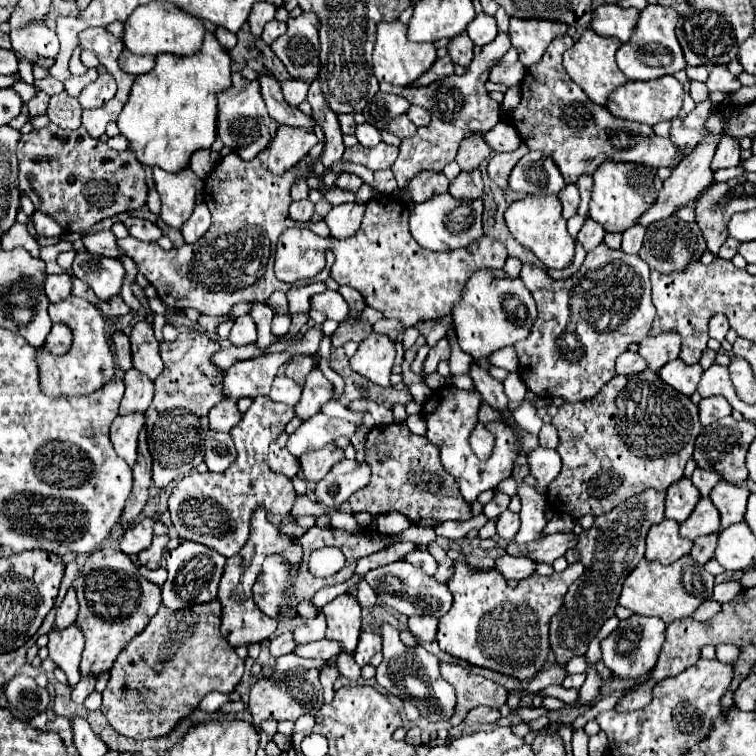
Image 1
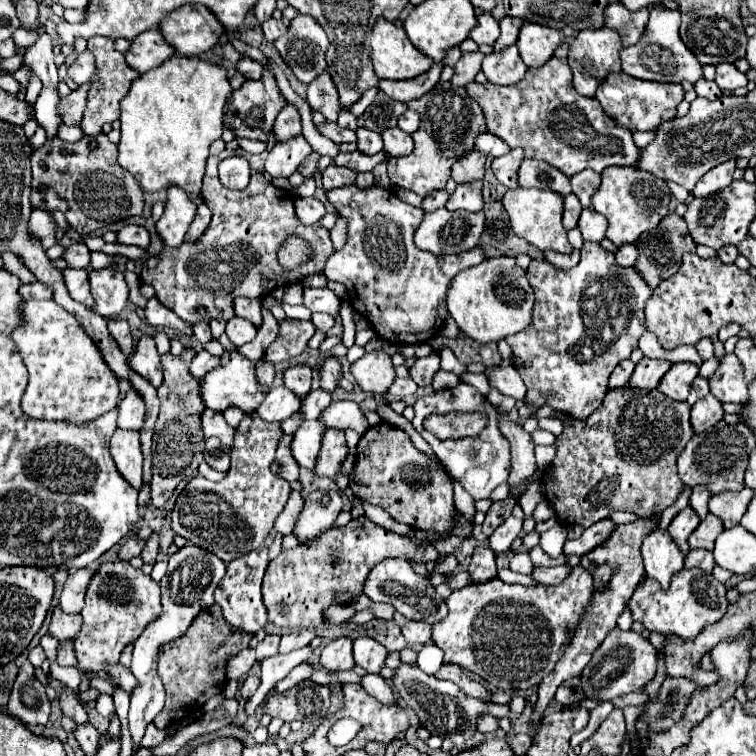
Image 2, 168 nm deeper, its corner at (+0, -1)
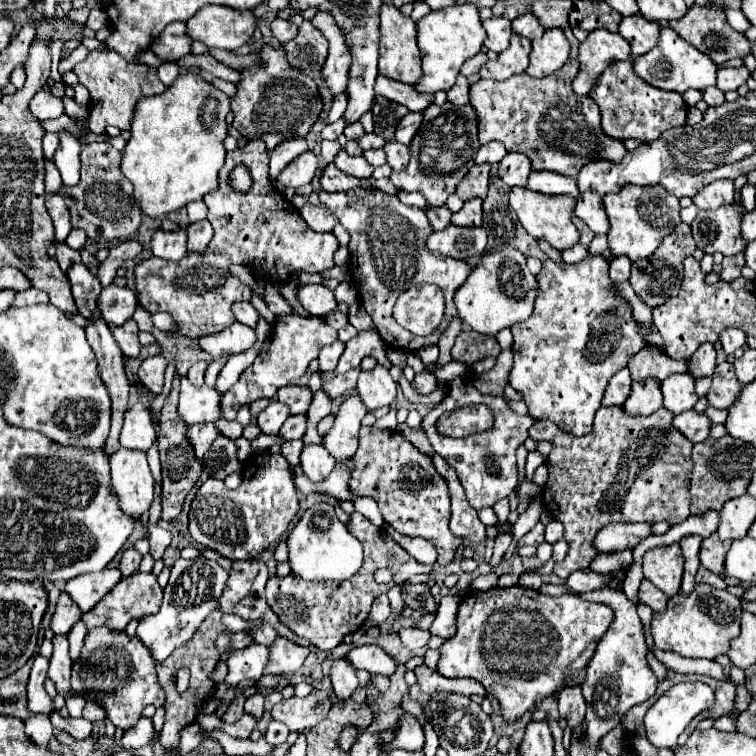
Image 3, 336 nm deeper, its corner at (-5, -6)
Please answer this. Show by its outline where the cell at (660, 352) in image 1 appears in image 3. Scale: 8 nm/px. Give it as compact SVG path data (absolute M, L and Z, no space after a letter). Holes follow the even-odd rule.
M646 379L632 383L630 397L624 401L624 411L628 415L652 415L662 407L662 391L658 381Z

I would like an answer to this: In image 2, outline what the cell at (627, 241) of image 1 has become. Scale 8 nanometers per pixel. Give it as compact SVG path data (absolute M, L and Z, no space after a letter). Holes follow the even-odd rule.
M619 246L619 252L615 254L615 260L621 264L621 266L633 266L635 260L637 260L637 246Z

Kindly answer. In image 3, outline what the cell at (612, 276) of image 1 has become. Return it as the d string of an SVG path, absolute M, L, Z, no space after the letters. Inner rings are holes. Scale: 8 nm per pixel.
M590 257L576 265L544 261L542 271L536 275L538 297L532 315L524 323L512 327L514 333L514 367L510 371L510 385L522 395L528 413L534 419L548 419L570 435L586 435L592 431L592 421L600 409L604 389L612 375L628 365L628 359L636 355L646 341L638 333L630 307L624 299L614 295L612 281L608 277L608 259Z

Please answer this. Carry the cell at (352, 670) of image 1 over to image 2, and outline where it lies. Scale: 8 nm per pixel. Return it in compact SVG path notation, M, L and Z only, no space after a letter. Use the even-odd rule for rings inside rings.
M365 674L361 678L361 686L365 688L365 692L373 698L377 698L383 704L397 704L393 690L385 684L385 680L379 674Z

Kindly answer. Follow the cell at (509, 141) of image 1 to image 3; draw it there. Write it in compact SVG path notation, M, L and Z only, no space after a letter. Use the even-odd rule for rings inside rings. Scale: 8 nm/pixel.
M492 141L492 143L486 143L486 145L480 147L480 151L478 151L474 163L476 163L476 165L480 165L480 163L498 163L504 155L506 155L504 145Z

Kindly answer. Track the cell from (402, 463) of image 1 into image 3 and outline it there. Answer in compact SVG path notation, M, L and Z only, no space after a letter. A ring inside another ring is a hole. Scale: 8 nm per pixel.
M360 429L360 447L354 455L354 471L350 475L350 491L354 495L374 497L384 521L402 535L422 537L434 543L438 551L438 565L452 563L462 539L448 529L450 495L448 485L436 473L432 459L420 453L398 431L390 429Z

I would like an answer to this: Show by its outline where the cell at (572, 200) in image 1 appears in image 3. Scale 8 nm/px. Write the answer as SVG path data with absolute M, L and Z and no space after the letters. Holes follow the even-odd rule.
M572 217L572 221L574 221L574 225L578 227L578 231L580 231L580 243L584 245L584 247L588 247L590 245L590 241L594 239L594 235L592 235L592 231L588 229L588 225L584 223L584 221L580 221L578 217Z

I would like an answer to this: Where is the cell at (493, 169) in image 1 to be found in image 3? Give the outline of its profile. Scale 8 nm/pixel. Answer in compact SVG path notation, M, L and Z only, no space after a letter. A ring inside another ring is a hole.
M508 153L500 161L498 175L508 187L526 187L526 179L530 175L532 167L528 163L528 157L522 153Z

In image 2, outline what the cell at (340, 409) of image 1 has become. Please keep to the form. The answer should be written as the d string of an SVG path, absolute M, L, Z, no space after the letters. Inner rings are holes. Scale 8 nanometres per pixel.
M311 390L309 396L303 400L303 414L305 414L305 420L315 420L319 418L319 414L323 414L323 410L327 410L327 406L331 404L331 394L329 392L323 392L323 390Z

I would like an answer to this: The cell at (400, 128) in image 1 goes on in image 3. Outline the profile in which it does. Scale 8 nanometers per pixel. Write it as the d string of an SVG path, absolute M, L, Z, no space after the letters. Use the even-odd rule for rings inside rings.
M390 141L386 147L386 157L388 157L388 165L394 171L404 171L404 167L408 167L408 159L410 159L410 147L398 143L398 141Z

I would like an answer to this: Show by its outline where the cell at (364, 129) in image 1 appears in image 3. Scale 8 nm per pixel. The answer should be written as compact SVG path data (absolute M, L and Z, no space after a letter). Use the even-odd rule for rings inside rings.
M370 149L370 151L364 151L364 159L372 167L380 167L386 163L386 153L384 153L384 149Z

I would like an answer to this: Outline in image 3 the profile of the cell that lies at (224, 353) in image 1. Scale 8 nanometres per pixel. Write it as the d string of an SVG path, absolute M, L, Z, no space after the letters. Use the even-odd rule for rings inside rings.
M198 361L198 363L194 363L194 365L188 369L186 377L190 379L192 385L200 387L200 385L204 385L204 371L206 371L206 363L204 363L204 361Z

